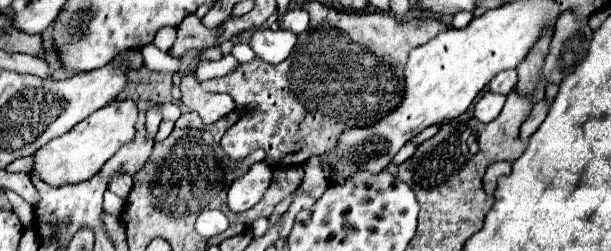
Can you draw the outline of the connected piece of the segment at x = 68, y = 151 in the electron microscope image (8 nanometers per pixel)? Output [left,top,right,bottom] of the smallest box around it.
[29,100,137,186]

